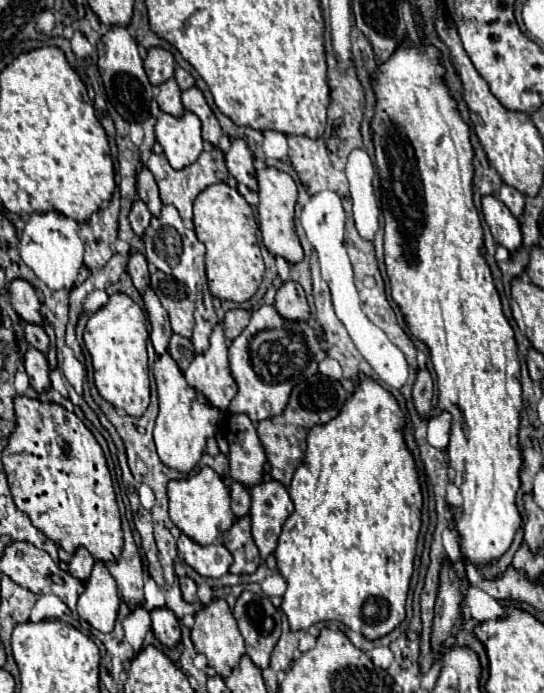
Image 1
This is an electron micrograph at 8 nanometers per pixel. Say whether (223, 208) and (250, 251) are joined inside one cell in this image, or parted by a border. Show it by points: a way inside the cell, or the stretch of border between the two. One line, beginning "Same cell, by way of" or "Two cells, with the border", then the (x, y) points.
Same cell, by way of (237, 226), (243, 247)

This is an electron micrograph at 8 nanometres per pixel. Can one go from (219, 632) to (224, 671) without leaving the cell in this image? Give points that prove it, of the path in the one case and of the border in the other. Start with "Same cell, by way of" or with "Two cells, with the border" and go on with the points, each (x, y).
Same cell, by way of (223, 655)

